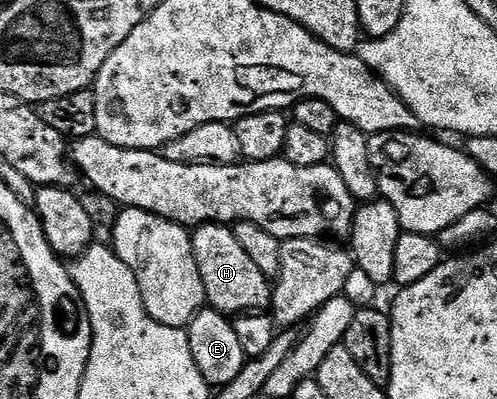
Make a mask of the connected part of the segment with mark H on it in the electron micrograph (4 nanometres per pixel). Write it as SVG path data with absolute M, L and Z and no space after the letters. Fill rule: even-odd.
M200 224L193 229L190 241L192 242L192 254L196 258L196 270L200 270L200 282L204 282L204 294L206 295L206 303L209 307L223 312L224 315L231 318L237 318L243 314L252 312L266 312L272 304L272 280L271 277L264 274L264 270L260 270L260 266L256 266L256 262L252 262L252 258L244 251L244 246L240 246L240 241L236 239L233 227L225 224Z

